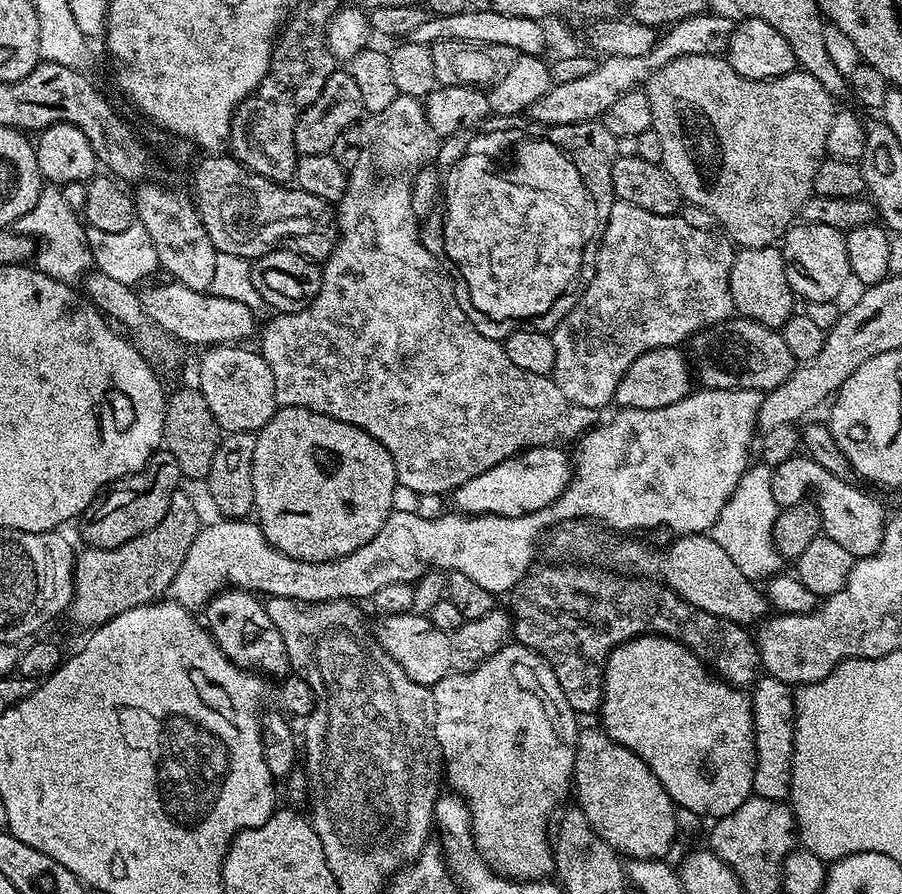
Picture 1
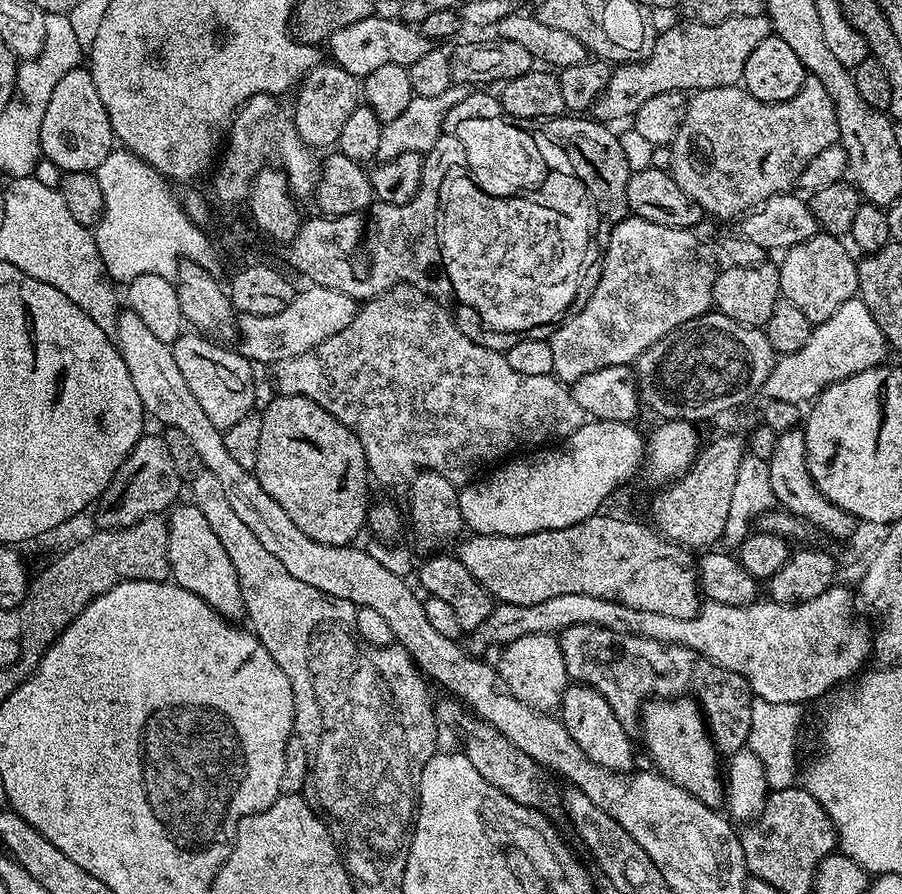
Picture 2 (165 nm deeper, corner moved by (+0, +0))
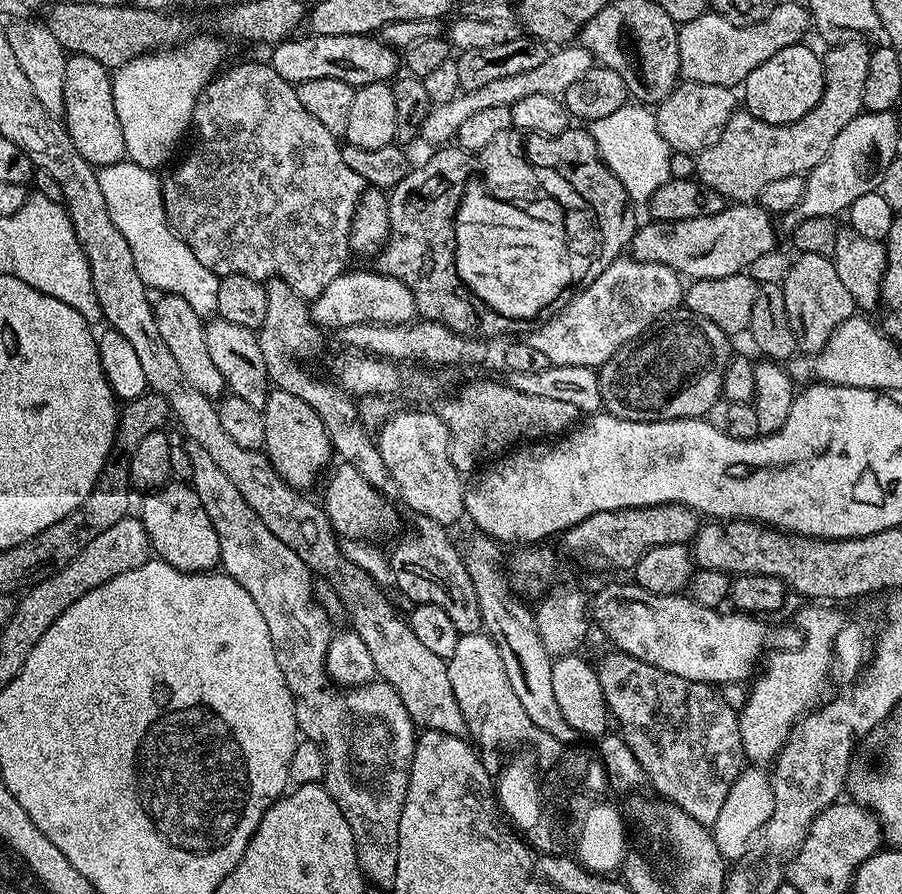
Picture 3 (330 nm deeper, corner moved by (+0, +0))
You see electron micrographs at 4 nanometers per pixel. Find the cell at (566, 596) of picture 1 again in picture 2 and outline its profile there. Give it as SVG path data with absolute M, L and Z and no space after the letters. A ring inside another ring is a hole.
M597 624L570 626L559 633L558 639L562 650L562 662L566 662L566 674L569 681L585 684L598 690L598 694L606 698L610 710L614 710L614 715L617 716L618 722L622 722L624 728L632 730L639 725L640 709L653 698L689 696L700 705L704 718L708 721L708 730L716 744L717 753L729 758L747 745L750 734L750 710L754 697L746 678L742 678L742 674L734 674L681 644L663 644L660 640L634 636L630 632L606 630Z

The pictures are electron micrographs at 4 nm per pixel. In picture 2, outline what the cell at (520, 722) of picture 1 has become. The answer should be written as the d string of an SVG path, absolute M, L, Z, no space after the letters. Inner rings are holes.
M526 634L514 642L503 645L498 663L500 683L508 689L510 695L526 706L539 712L551 713L559 709L560 699L570 681L566 674L566 662L562 662L562 650L559 639L552 634Z

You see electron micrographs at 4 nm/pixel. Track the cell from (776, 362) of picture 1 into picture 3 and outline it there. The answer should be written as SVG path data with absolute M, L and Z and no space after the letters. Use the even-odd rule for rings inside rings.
M669 314L656 321L652 327L648 328L642 335L624 344L615 354L598 370L600 378L600 389L602 390L603 411L614 418L622 418L623 420L637 420L638 422L658 422L659 420L695 420L697 418L707 417L708 412L713 406L722 399L722 378L726 374L726 366L728 361L734 355L732 349L733 341L722 330L718 330L718 326L714 326L714 322L706 322L706 318L694 316L691 314L683 314L684 316L676 316L680 314Z

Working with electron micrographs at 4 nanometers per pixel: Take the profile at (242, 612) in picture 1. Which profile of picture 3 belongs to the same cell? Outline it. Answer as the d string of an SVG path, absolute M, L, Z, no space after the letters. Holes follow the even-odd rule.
M169 482L163 488L147 493L148 496L140 504L138 518L144 524L151 551L170 566L183 572L210 572L220 563L218 550L218 534L214 534L214 522L210 522L210 514L206 514L206 506L202 506L202 498L192 489L188 482Z

